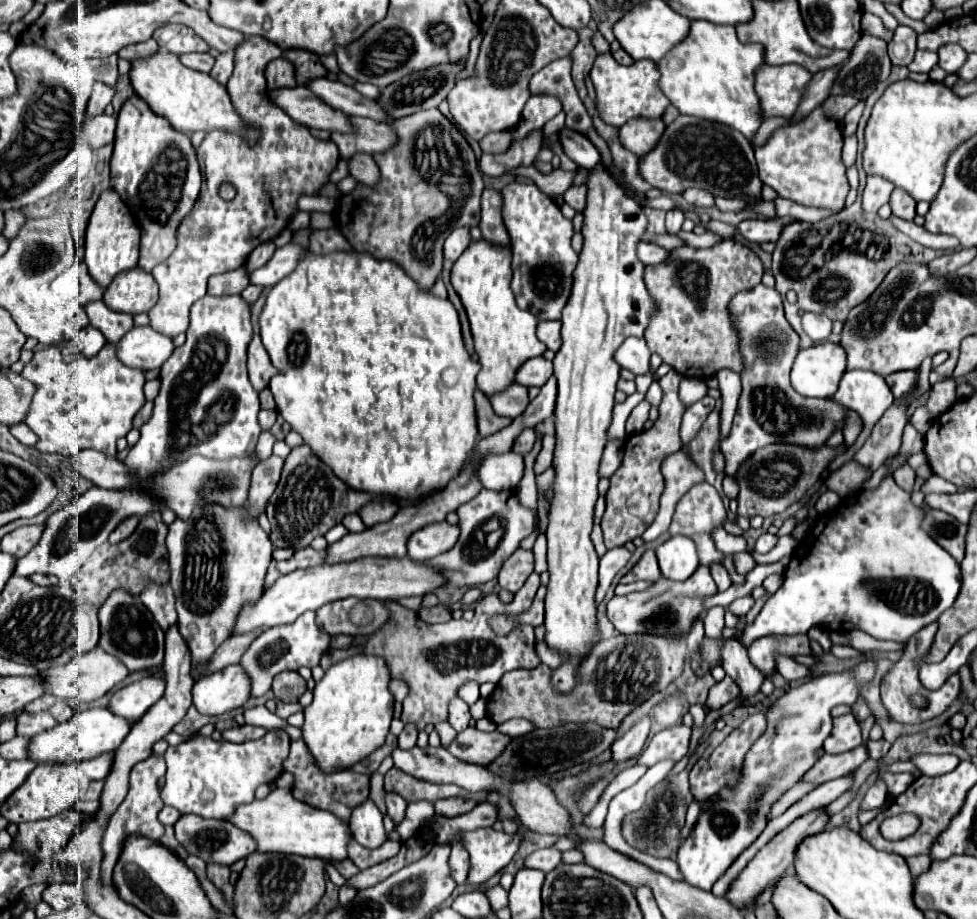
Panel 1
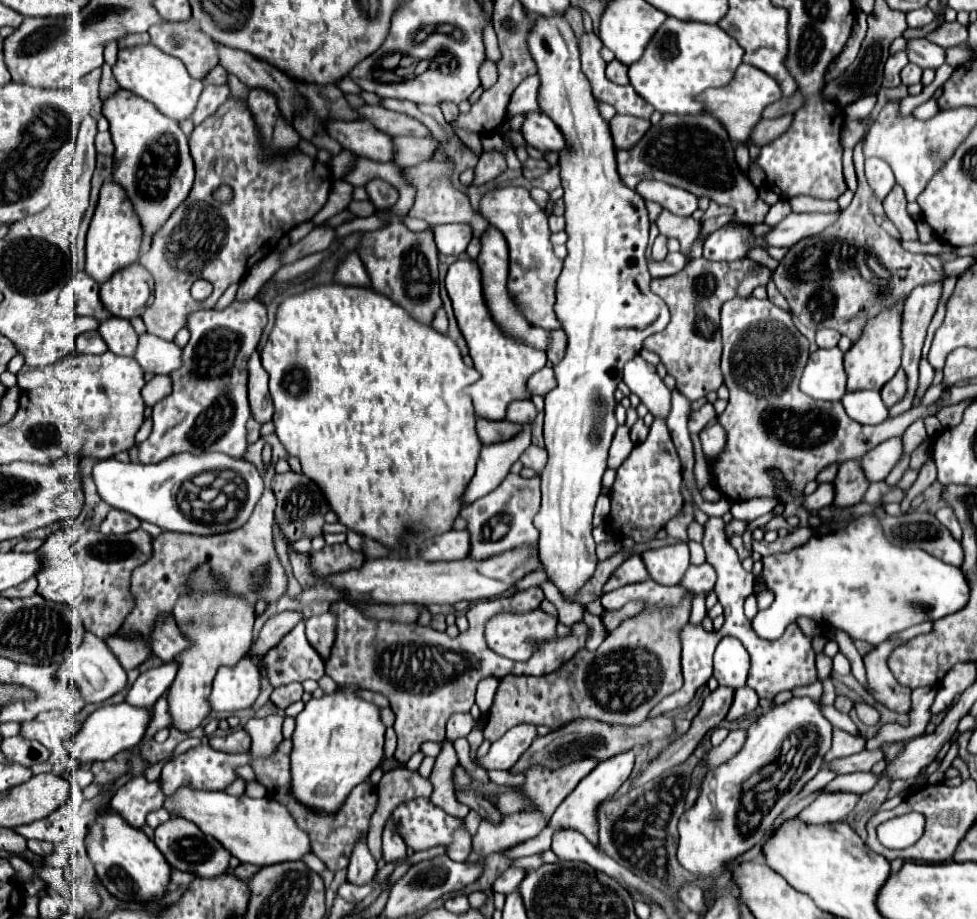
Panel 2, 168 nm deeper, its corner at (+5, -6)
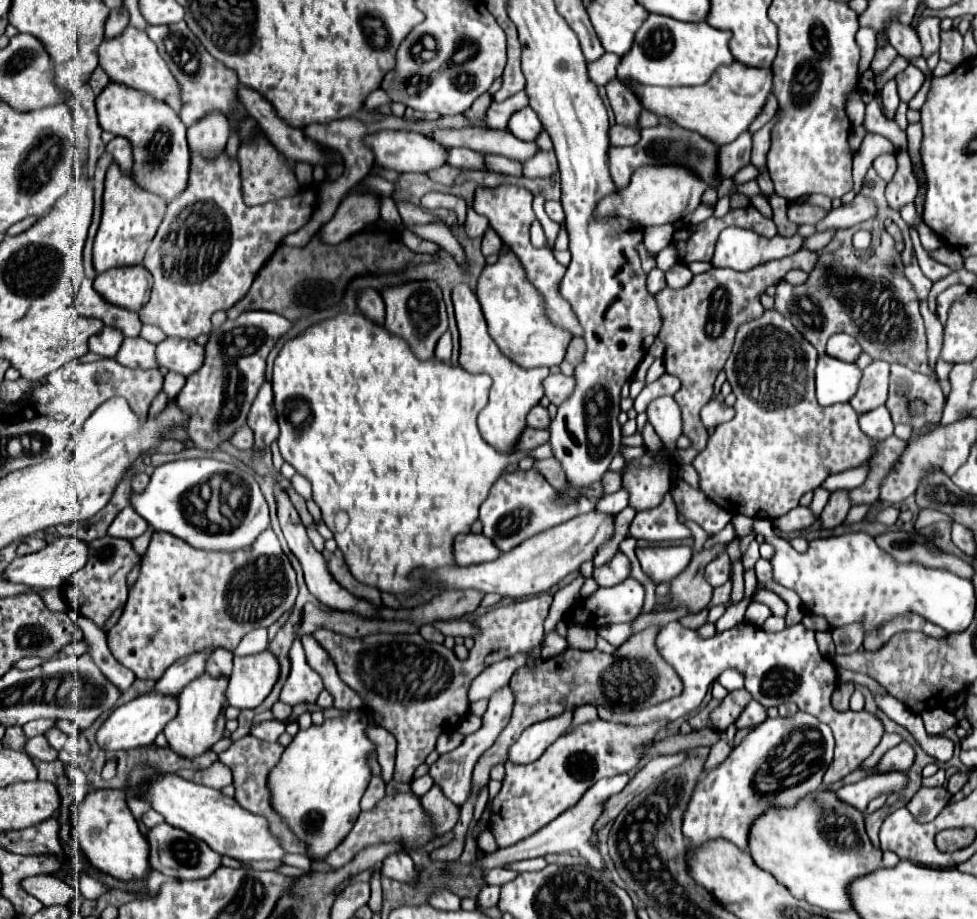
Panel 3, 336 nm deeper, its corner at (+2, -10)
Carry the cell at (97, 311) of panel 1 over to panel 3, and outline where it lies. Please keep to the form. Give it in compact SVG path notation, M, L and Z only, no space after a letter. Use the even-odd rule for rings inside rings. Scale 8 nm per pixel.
M125 337L115 359L125 367L141 367L141 369L157 367L155 345L141 337Z

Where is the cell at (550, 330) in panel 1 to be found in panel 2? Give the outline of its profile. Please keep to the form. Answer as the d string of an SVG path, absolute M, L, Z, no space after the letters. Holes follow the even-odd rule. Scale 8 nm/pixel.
M562 329L558 331L552 331L552 343L550 343L550 349L548 349L548 359L552 361L552 365L558 365L562 361L566 353L566 335Z

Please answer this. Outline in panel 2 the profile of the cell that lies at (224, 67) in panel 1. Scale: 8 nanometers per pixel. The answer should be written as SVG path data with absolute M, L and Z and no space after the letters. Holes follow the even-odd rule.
M206 85L200 95L200 101L192 113L192 123L200 125L204 119L214 115L218 111L218 107L226 103L228 97L230 97L230 89L226 85Z

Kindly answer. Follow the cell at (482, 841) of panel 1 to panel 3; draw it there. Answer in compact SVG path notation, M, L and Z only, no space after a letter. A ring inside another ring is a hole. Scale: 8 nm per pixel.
M593 721L593 723L583 723L579 725L573 733L559 737L555 743L547 747L547 751L533 763L527 765L511 765L505 763L505 779L503 787L493 799L491 807L491 821L489 821L489 831L493 833L497 847L509 847L515 845L517 841L537 833L541 827L551 823L551 819L559 817L567 807L573 807L575 801L583 797L583 791L587 791L595 781L603 777L613 777L619 773L627 773L629 769L637 767L641 761L641 745L651 743L655 733L663 727L665 723L653 723L647 727L629 727L629 725L617 725L617 723L607 723L607 721Z

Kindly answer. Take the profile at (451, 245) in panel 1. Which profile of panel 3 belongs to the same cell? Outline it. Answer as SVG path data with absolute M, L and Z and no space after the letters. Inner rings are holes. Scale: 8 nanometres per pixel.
M467 209L467 219L465 219L465 233L469 239L475 239L475 237L481 237L485 231L487 231L489 223L487 219L483 219L483 215L475 213L473 209Z

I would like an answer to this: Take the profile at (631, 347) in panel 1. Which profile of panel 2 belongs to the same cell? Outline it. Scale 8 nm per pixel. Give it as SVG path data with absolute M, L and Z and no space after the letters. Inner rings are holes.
M636 355L636 359L626 363L624 383L630 387L632 393L640 397L640 401L648 407L648 411L654 417L666 419L670 415L672 391L658 377L656 369L650 363L646 363L640 355Z

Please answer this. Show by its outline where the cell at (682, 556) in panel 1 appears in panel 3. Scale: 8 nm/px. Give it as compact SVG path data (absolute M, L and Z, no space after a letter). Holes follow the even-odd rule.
M687 545L679 547L645 547L637 549L637 559L655 583L669 583L675 579L691 561L693 551Z

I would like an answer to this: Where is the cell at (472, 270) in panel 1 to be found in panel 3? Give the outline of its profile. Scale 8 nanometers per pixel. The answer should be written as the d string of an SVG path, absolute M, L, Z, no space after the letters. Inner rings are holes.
M459 283L453 289L453 305L455 305L455 317L457 327L461 335L461 355L459 365L465 367L469 373L487 373L493 379L491 391L489 391L489 403L479 413L479 431L483 439L499 449L499 453L511 453L511 445L517 443L521 431L525 429L525 415L527 411L539 403L543 397L543 379L549 375L547 367L535 367L535 369L523 369L511 359L507 359L491 335L487 333L487 323L481 311L481 305L477 301L477 295L471 291L467 283Z

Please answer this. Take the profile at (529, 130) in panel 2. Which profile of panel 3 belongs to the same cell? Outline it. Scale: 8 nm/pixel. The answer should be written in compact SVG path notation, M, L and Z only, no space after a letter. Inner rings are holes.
M525 107L509 119L509 129L521 141L535 141L543 131L543 123L539 121L539 117L531 107Z

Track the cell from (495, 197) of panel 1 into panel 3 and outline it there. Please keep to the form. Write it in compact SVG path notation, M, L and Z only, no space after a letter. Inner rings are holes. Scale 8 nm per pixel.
M511 251L499 253L497 263L485 265L477 281L477 299L481 303L483 315L489 325L489 335L497 343L503 355L515 361L521 367L553 367L559 365L565 357L565 349L571 341L571 333L551 325L551 321L543 315L543 297L541 293L527 281L525 271ZM513 285L517 295L513 299L505 297L505 287Z

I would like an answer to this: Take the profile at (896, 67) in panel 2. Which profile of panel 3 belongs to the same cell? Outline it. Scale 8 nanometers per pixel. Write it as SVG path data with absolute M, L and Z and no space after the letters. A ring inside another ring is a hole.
M891 79L891 81L887 81L883 85L883 105L885 105L887 119L893 119L895 109L899 105L899 95L897 95L897 83L895 83L895 79Z

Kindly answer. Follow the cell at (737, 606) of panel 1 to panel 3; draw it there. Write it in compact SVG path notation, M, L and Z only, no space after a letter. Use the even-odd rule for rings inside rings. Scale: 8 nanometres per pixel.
M751 601L749 607L747 607L747 613L745 613L745 621L761 627L769 615L771 615L771 611L769 611L767 605L763 605L759 601Z

